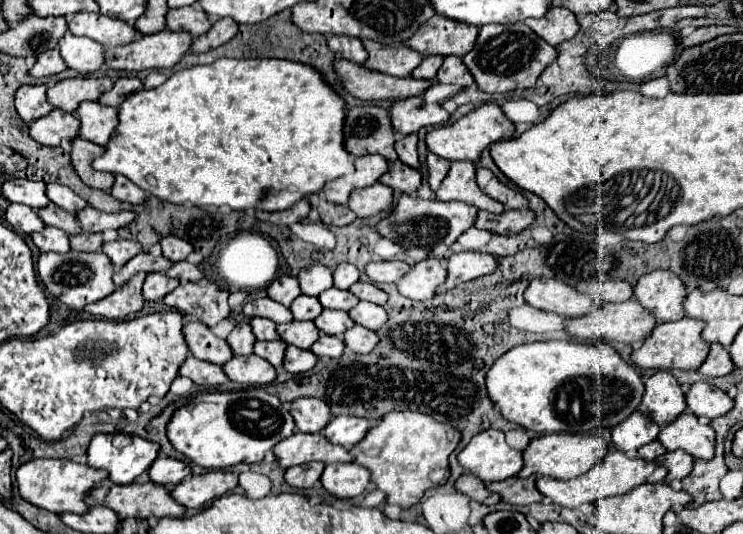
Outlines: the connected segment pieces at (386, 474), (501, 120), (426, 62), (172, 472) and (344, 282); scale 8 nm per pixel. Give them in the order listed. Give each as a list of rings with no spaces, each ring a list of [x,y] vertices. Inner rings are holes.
[[[393,411],[387,413],[381,423],[351,449],[351,455],[355,457],[357,465],[363,465],[371,471],[371,481],[375,481],[377,489],[387,495],[387,503],[409,509],[423,497],[427,489],[447,481],[447,457],[455,451],[459,441],[461,433],[453,429],[453,425],[441,425],[423,413]]]
[[[485,103],[477,109],[473,109],[471,113],[463,115],[461,119],[457,119],[451,125],[441,125],[441,127],[431,129],[425,137],[425,145],[431,153],[435,153],[437,157],[447,159],[447,161],[457,161],[457,159],[477,161],[485,147],[489,147],[491,143],[497,143],[501,139],[511,139],[513,133],[515,133],[515,125],[505,117],[501,107],[495,103]]]
[[[437,55],[425,57],[425,59],[421,61],[421,65],[419,65],[417,69],[413,69],[411,77],[415,77],[415,79],[435,79],[441,63],[443,63],[443,57],[437,57]]]
[[[157,457],[149,469],[149,479],[165,487],[179,485],[187,475],[191,475],[191,467],[185,461],[167,457]]]
[[[341,263],[333,271],[333,287],[337,289],[349,289],[353,283],[359,281],[359,271],[355,265]]]

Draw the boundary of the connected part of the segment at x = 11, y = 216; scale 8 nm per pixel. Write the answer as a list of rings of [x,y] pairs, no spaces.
[[[11,203],[5,211],[5,219],[7,223],[17,231],[17,233],[25,233],[25,235],[31,235],[35,231],[41,231],[45,227],[45,223],[41,223],[39,215],[27,207],[27,205],[17,205],[17,203]]]

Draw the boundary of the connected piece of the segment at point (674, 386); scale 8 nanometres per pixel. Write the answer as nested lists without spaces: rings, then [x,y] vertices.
[[[657,371],[645,381],[645,395],[639,411],[649,415],[661,427],[675,421],[685,409],[685,393],[669,371]]]

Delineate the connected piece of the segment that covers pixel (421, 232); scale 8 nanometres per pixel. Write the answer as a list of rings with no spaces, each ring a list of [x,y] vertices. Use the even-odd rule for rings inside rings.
[[[401,195],[395,209],[375,225],[375,231],[381,237],[387,237],[387,239],[403,245],[403,249],[423,247],[427,251],[433,251],[437,245],[447,245],[449,247],[451,243],[455,243],[457,237],[473,225],[475,217],[477,217],[477,209],[473,205],[465,205],[461,201],[445,203],[445,201],[439,201],[439,199],[427,201],[427,199],[419,199],[419,197],[413,197],[413,195]],[[397,235],[399,237],[403,235],[403,237],[397,239]]]

